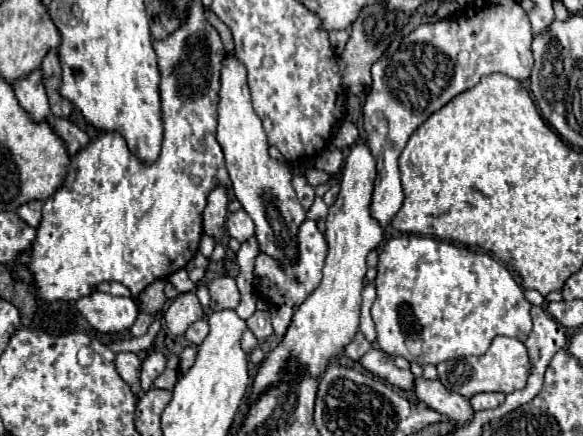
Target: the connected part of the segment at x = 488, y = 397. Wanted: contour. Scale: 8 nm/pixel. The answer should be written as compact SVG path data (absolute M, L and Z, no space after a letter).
M482 392L482 394L476 394L470 398L472 402L472 408L474 410L488 410L488 408L496 408L500 404L504 404L506 396L502 392Z

